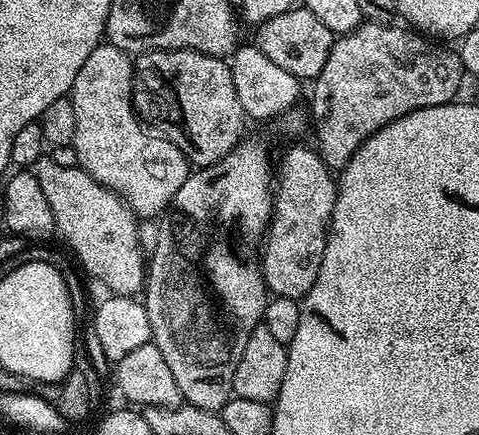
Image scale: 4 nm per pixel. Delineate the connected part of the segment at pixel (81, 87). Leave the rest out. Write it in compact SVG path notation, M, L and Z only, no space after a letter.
M103 41L88 53L88 61L80 65L68 96L76 109L73 144L81 170L115 191L135 215L156 217L152 215L161 216L173 203L192 167L172 141L149 130L142 131L143 124L132 106L133 82L134 65L127 52Z

